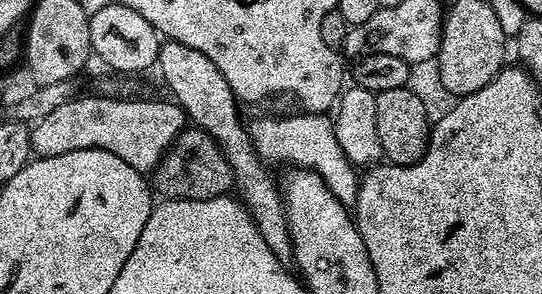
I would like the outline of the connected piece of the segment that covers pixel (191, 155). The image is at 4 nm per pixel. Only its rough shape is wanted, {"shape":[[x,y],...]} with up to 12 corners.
{"shape":[[185,127],[150,176],[172,202],[233,191],[209,132]]}

